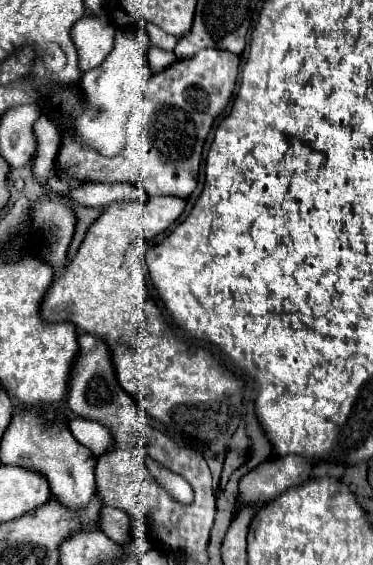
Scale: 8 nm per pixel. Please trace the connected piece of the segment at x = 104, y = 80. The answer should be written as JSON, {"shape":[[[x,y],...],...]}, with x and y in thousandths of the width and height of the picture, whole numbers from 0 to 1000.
{"shape":[[[314,51],[308,60],[308,87],[292,94],[292,101],[255,122],[239,122],[223,140],[217,154],[228,158],[228,172],[244,186],[244,196],[206,207],[201,228],[206,235],[271,274],[314,274],[335,253],[330,221],[362,186],[362,179],[378,179],[394,147],[405,140],[405,119],[394,108],[394,87],[405,83],[399,58],[389,51]]]}

